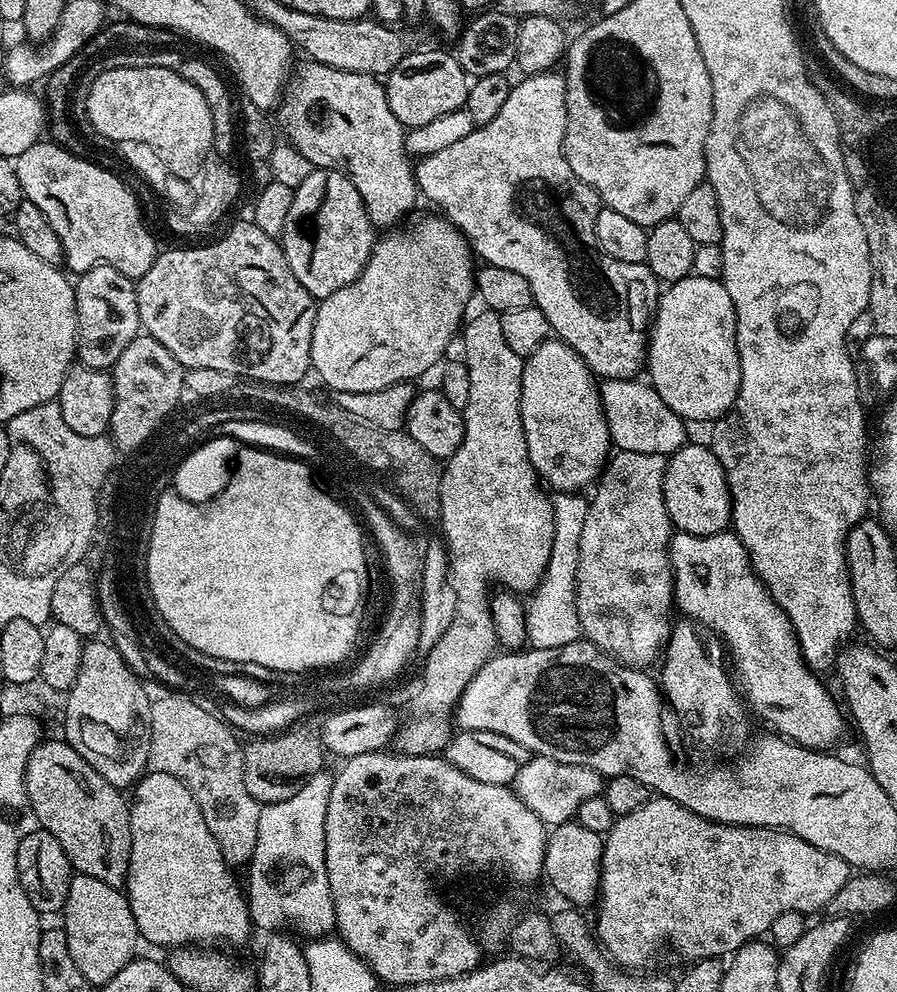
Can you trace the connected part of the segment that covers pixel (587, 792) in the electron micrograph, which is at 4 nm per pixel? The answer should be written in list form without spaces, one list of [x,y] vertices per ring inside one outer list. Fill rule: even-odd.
[[[533,755],[522,766],[522,770],[518,770],[514,791],[518,798],[522,798],[522,802],[526,802],[526,806],[530,806],[530,810],[534,810],[534,814],[538,814],[538,818],[542,818],[546,826],[555,826],[569,823],[586,798],[601,795],[605,783],[605,777],[590,770],[590,766],[567,764],[554,758]]]

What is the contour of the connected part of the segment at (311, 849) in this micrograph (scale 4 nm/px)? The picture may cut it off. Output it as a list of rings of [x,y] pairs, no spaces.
[[[321,770],[318,774],[308,777],[304,785],[290,798],[282,798],[282,802],[265,804],[258,814],[258,842],[254,842],[254,854],[246,865],[248,871],[248,888],[246,884],[246,899],[248,902],[248,912],[252,916],[252,923],[257,929],[274,928],[270,930],[280,930],[283,924],[293,924],[300,932],[305,932],[308,938],[324,938],[336,927],[336,915],[334,914],[334,898],[330,890],[330,878],[326,874],[326,858],[324,857],[324,827],[326,826],[326,802],[330,802],[330,786],[332,776],[327,771]]]

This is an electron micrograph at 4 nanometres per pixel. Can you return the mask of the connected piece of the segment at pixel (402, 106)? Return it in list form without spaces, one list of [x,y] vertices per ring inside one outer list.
[[[428,48],[425,52],[413,50],[408,53],[394,70],[388,73],[383,81],[386,90],[386,102],[394,110],[394,118],[404,125],[405,129],[426,126],[442,114],[454,114],[464,108],[468,97],[470,77],[456,60],[451,51],[443,52],[440,48]]]

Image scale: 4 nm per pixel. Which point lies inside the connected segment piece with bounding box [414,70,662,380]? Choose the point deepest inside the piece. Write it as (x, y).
(507, 187)

